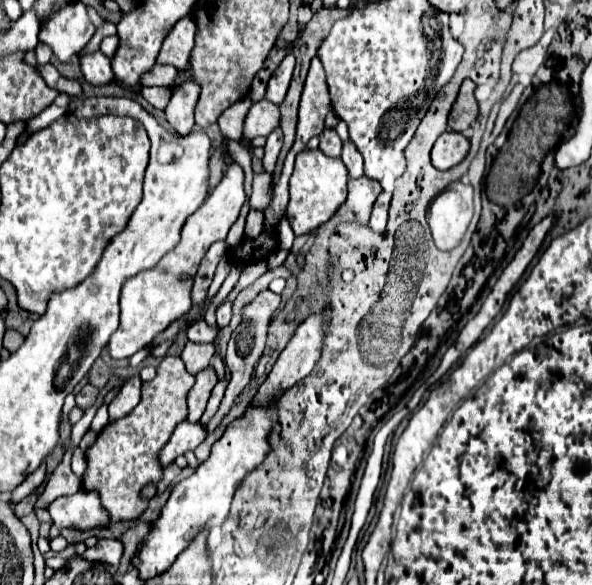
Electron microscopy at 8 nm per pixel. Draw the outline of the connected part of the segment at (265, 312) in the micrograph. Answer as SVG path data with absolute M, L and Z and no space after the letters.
M263 290L245 310L243 310L243 324L239 328L239 332L243 334L231 334L231 340L229 340L229 346L227 346L227 354L225 354L225 364L227 368L231 370L231 380L229 380L229 386L227 386L227 392L225 392L225 398L221 400L221 406L217 410L217 414L209 420L207 424L207 434L211 434L219 424L221 420L229 414L229 410L233 408L233 402L235 398L243 392L243 388L247 386L249 378L251 378L251 372L253 372L253 366L255 362L261 358L263 354L263 348L265 348L265 338L267 338L267 328L269 328L269 322L271 322L271 316L275 314L275 310L279 308L281 304L281 296L279 294L273 294L271 290Z

